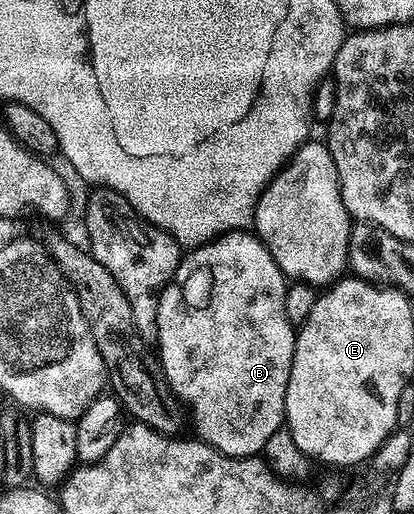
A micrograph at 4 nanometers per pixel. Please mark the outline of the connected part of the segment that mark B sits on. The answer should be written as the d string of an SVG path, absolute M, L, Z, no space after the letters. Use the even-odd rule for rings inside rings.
M252 231L226 232L218 236L210 244L202 244L201 247L186 251L181 257L181 264L159 298L159 314L157 315L156 351L159 353L161 369L165 371L165 377L173 392L179 397L182 404L191 413L191 418L197 422L196 432L200 439L210 444L212 448L222 452L224 456L257 456L264 453L267 446L267 438L275 434L285 424L285 399L287 398L287 382L291 378L291 362L295 354L295 342L297 333L295 325L287 318L285 309L285 289L287 278L279 270L275 258L266 250L262 240L258 240Z

